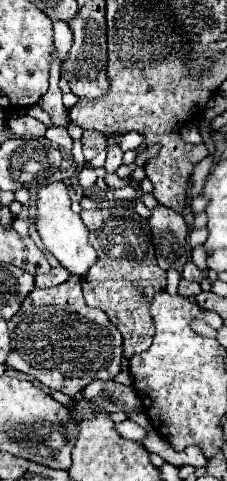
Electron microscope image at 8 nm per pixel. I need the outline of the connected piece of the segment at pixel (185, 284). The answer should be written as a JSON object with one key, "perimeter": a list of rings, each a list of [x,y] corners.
{"perimeter":[[[181,278],[181,282],[179,282],[179,294],[181,294],[181,296],[191,298],[191,296],[197,296],[199,292],[201,292],[201,288],[199,288],[197,282],[191,282],[191,280]]]}

